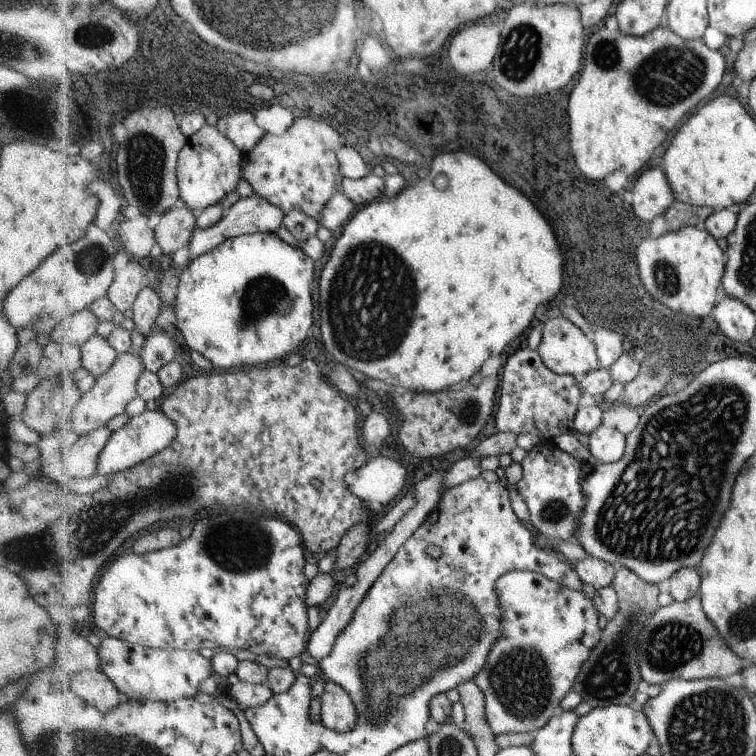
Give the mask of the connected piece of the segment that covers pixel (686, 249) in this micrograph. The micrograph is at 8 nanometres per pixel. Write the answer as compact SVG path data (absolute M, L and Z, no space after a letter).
M688 227L660 238L646 236L636 250L638 277L658 303L676 314L704 318L716 306L716 294L724 273L724 254L704 228Z

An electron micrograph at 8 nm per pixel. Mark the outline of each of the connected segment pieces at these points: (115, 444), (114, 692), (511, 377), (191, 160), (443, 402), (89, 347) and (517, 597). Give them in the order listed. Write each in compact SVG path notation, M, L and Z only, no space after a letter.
M162 408L148 410L141 416L132 418L122 429L115 432L112 441L100 456L100 472L98 474L116 476L120 472L135 468L167 450L178 436L179 427L168 414L165 414Z
M86 670L72 677L73 690L104 714L116 710L125 700L119 687L103 670Z
M526 348L508 357L502 370L502 379L500 402L495 416L499 432L531 434L543 441L574 433L575 413L583 399L577 377L551 372L537 351Z
M207 125L201 132L189 138L188 145L180 154L179 184L181 196L194 211L202 215L210 206L222 203L238 188L245 174L247 155L243 153L236 142L224 135L218 125Z
M489 375L488 378L482 378L480 384L463 384L440 393L412 394L406 390L402 396L392 394L392 402L404 418L398 434L402 446L412 456L426 456L426 460L444 456L456 448L466 448L480 434L494 412L496 388L498 378Z
M96 334L91 340L88 340L83 347L83 374L85 381L87 376L94 374L96 378L107 374L116 363L119 353L109 342L109 338L104 338Z
M512 571L496 585L503 606L504 636L491 650L483 672L473 682L486 696L485 716L492 734L527 733L543 729L572 684L590 652L600 641L596 606L583 591L567 588L535 571Z

